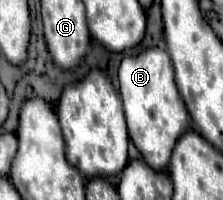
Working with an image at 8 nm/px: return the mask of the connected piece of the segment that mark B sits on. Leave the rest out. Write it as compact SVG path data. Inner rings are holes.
M148 48L136 56L128 56L118 68L118 82L130 140L140 150L144 162L150 168L164 172L168 168L170 152L178 136L190 128L190 116L174 84L174 68L170 64L170 56L162 48Z

